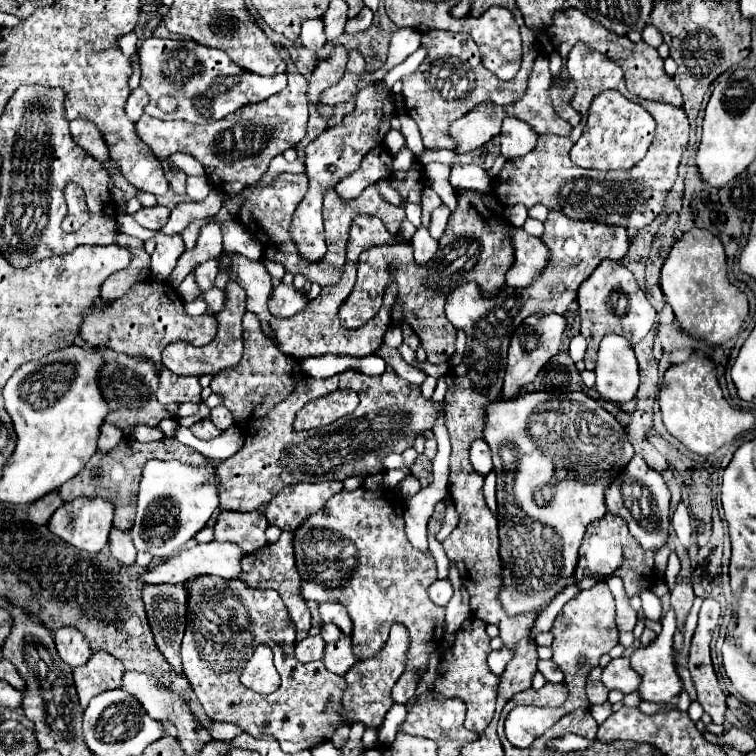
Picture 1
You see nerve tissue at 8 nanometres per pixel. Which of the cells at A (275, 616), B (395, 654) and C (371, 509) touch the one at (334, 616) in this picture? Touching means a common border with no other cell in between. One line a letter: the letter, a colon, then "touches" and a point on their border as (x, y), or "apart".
A: apart
B: apart
C: touches (344, 607)

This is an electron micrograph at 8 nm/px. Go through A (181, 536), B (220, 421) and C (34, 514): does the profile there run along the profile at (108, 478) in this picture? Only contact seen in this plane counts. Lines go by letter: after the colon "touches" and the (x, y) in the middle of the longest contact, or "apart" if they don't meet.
A: touches (163, 460)
B: apart
C: touches (60, 496)

